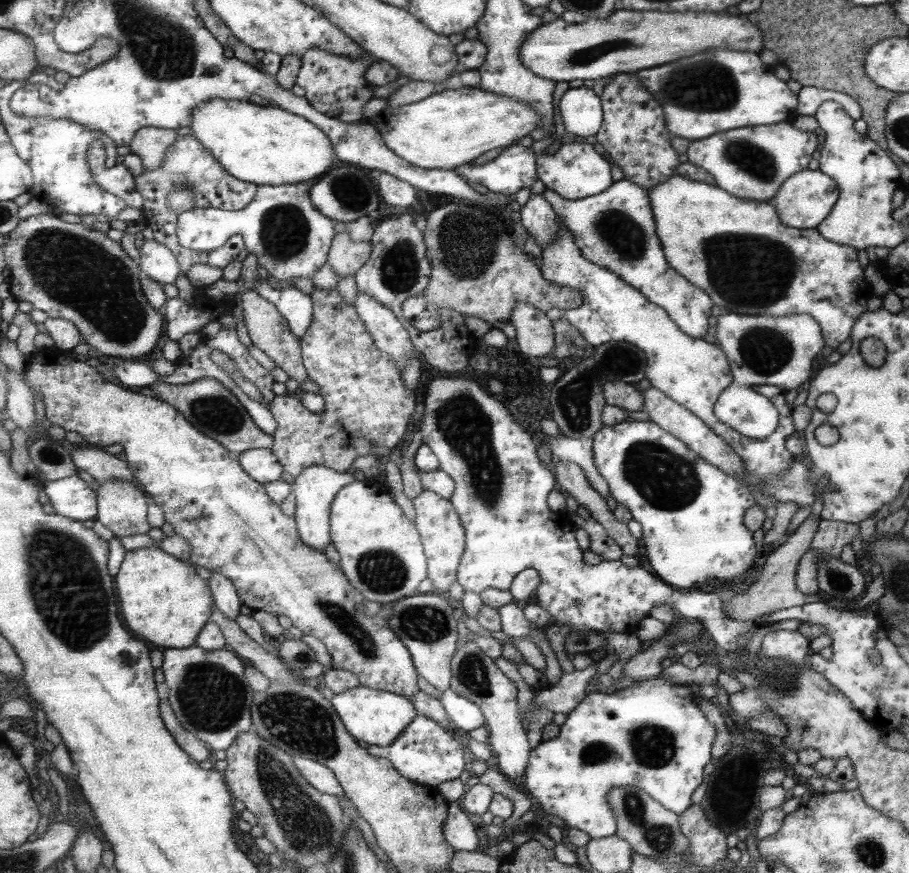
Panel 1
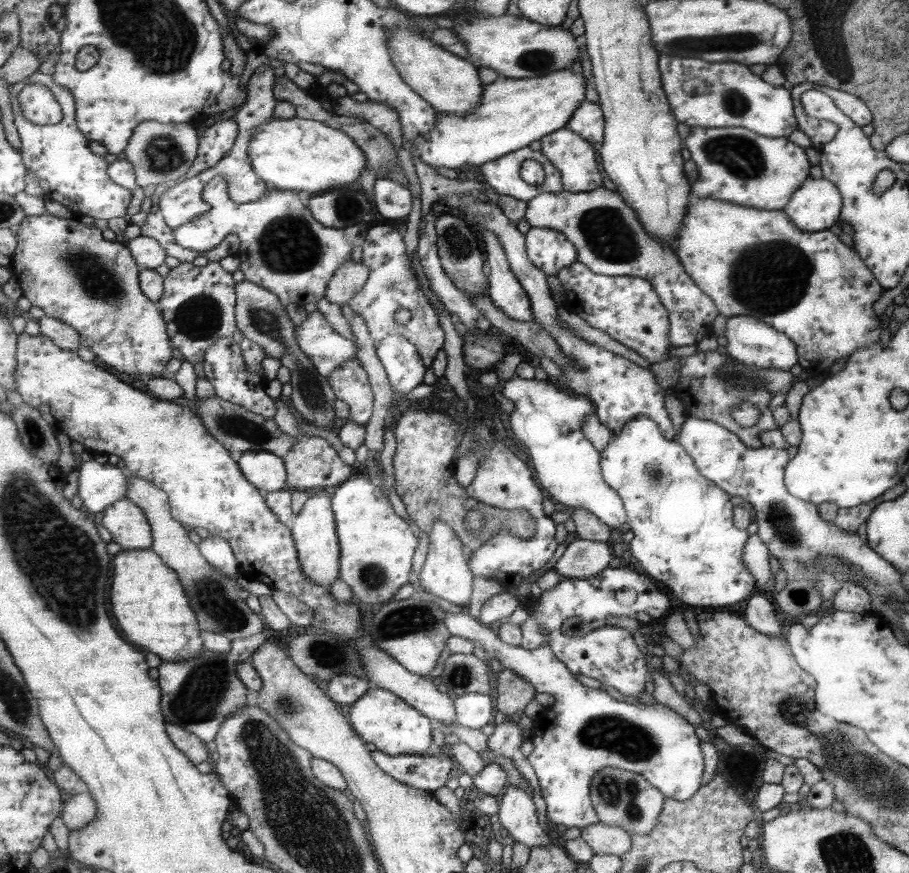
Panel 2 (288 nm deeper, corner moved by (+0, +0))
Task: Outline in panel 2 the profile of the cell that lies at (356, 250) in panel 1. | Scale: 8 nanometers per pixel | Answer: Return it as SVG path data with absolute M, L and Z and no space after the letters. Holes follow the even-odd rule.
M349 260L329 284L327 300L335 304L349 304L357 294L361 294L371 278L371 270L363 262Z

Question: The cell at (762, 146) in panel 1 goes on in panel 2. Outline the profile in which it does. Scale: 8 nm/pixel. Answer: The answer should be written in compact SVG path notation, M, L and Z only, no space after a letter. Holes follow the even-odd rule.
M691 128L687 142L687 158L691 158L699 170L697 182L691 184L691 198L713 198L755 210L783 210L791 196L803 186L809 176L809 162L805 148L795 146L787 138L759 136L747 128Z

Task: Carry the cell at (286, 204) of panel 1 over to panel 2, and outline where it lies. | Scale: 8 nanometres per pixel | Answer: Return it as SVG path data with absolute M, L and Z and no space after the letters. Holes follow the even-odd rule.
M215 178L205 188L205 202L211 206L211 210L207 214L201 214L193 222L173 230L175 242L181 244L183 248L187 248L189 252L209 252L209 250L215 250L217 246L221 246L225 236L237 234L241 238L241 252L239 252L241 272L247 276L247 282L255 282L263 288L269 288L283 300L285 306L291 302L305 306L307 302L315 304L321 298L327 298L331 280L335 278L339 268L343 268L351 260L351 252L353 252L355 244L349 244L345 240L343 230L327 228L319 220L315 220L315 216L311 214L311 208L299 200L297 192L283 192L283 190L277 190L271 186L271 188L267 188L267 194L261 200L239 206L239 204L231 202L227 186L225 186L225 178Z

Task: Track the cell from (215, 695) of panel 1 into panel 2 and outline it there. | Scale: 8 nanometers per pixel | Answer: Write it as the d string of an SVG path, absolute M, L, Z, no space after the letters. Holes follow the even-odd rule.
M257 634L251 638L235 640L231 652L213 652L205 648L201 656L181 662L161 662L157 668L161 670L159 684L163 688L163 714L167 724L173 722L193 732L205 744L215 742L227 718L241 714L249 704L249 690L239 678L239 664L251 662L257 650L265 646L267 636Z

